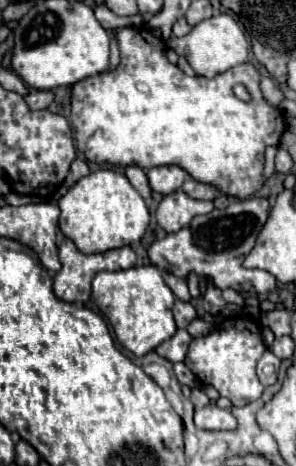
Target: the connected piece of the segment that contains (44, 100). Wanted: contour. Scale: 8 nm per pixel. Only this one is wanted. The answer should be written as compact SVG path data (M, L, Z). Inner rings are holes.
M30 91L26 97L28 107L32 109L48 109L48 105L54 101L54 93L52 91Z

